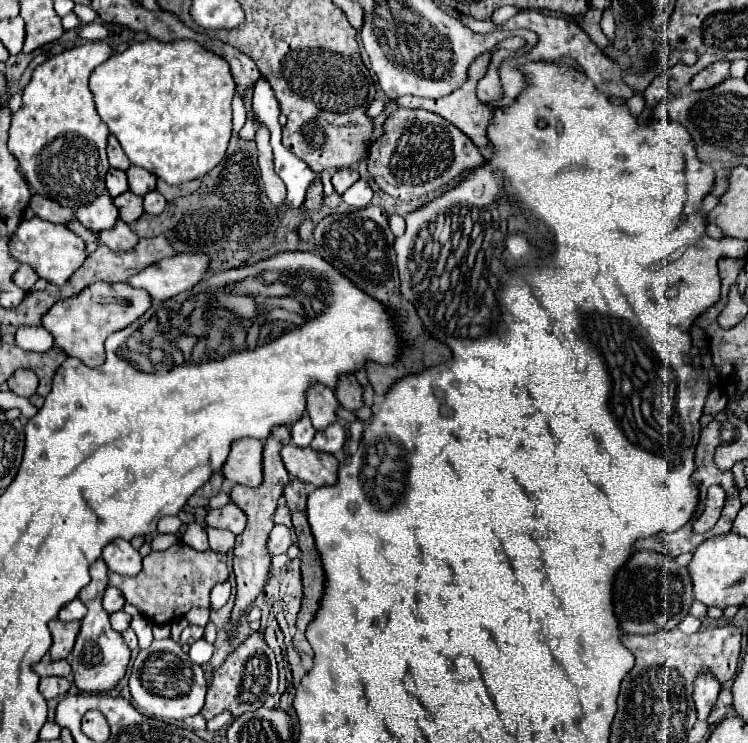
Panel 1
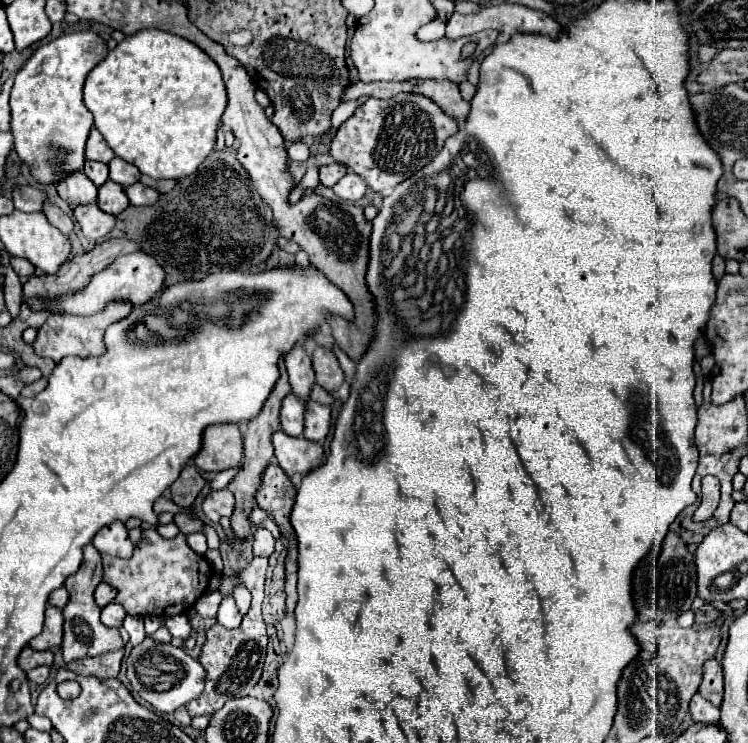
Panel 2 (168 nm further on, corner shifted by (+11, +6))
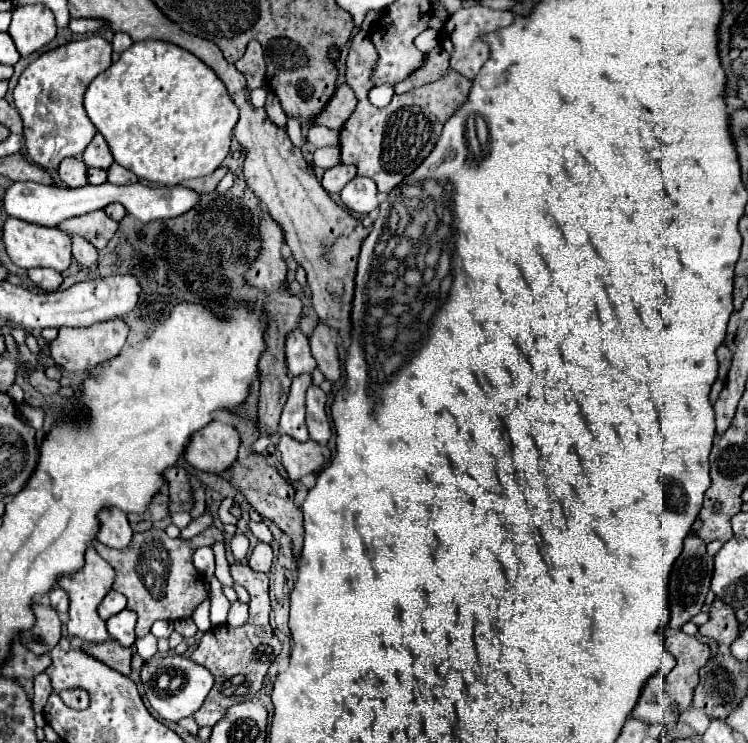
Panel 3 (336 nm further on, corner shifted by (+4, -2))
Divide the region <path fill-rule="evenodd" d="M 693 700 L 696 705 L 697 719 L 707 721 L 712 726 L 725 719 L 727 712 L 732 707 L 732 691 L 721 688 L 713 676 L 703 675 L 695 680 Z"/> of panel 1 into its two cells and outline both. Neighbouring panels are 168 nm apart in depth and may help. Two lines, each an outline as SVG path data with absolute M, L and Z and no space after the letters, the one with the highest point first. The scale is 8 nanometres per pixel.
M703 675L695 680L693 700L696 705L698 720L707 721L712 707L716 703L720 689L721 684L717 683L713 676Z
M721 688L716 703L712 707L711 714L707 719L707 724L712 727L717 725L722 719L725 719L727 712L732 707L732 703L732 691L727 688Z

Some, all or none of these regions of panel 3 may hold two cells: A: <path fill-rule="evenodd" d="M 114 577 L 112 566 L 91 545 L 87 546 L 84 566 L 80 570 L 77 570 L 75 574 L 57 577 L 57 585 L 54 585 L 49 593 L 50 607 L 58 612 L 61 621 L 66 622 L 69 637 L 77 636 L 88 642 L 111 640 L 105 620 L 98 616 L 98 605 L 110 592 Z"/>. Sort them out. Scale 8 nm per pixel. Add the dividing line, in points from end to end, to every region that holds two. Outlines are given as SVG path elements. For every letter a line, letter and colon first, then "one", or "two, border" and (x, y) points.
A: two, border (57, 585), (67, 595), (68, 616), (65, 619), (66, 621)

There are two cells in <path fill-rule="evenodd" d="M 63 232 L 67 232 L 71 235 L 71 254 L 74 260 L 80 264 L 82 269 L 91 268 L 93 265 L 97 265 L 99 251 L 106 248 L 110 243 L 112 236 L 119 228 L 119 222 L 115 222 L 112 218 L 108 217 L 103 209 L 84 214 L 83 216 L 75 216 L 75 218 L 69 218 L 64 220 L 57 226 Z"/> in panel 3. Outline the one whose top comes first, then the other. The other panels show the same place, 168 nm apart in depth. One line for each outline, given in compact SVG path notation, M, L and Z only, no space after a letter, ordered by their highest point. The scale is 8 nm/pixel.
M101 209L83 216L75 216L75 218L64 220L57 228L67 232L68 235L77 235L85 238L97 250L102 251L118 230L119 222L112 220Z
M71 235L71 254L82 269L97 265L99 250L92 246L88 240L81 236Z

